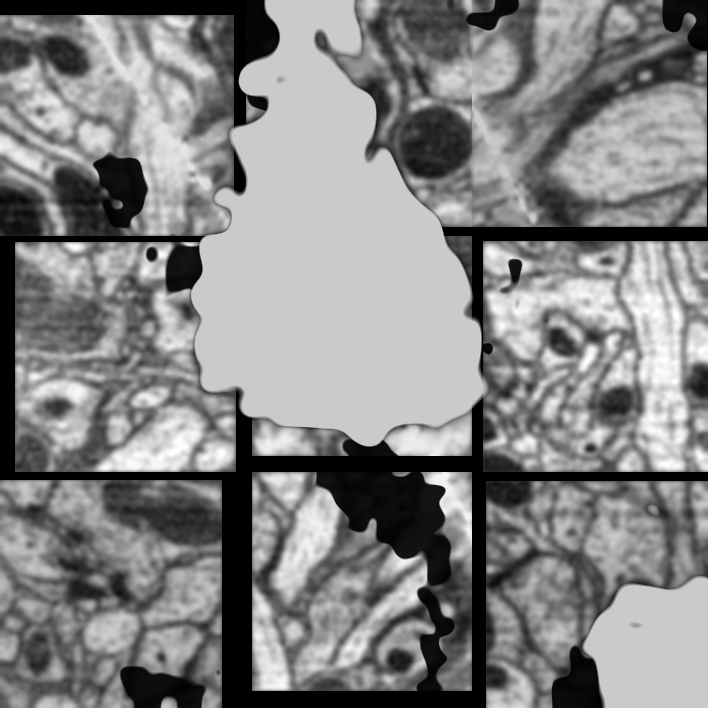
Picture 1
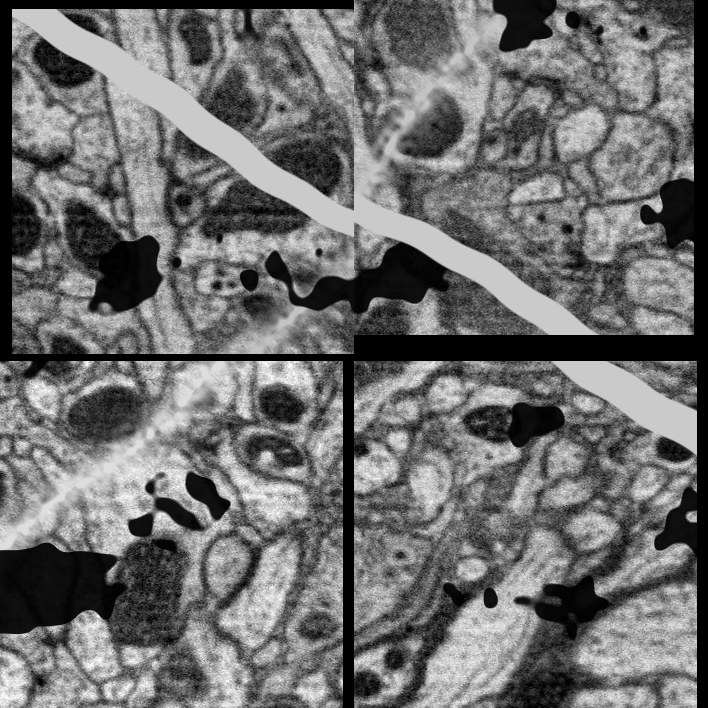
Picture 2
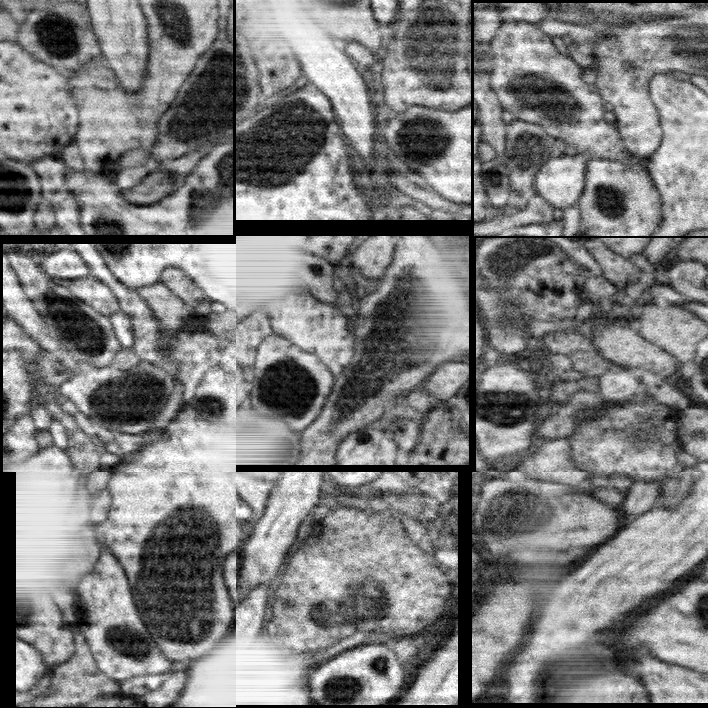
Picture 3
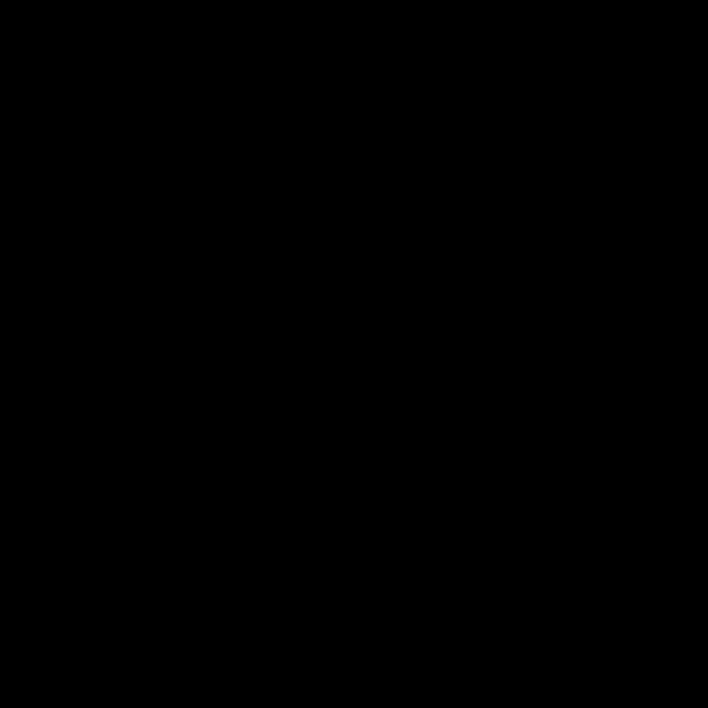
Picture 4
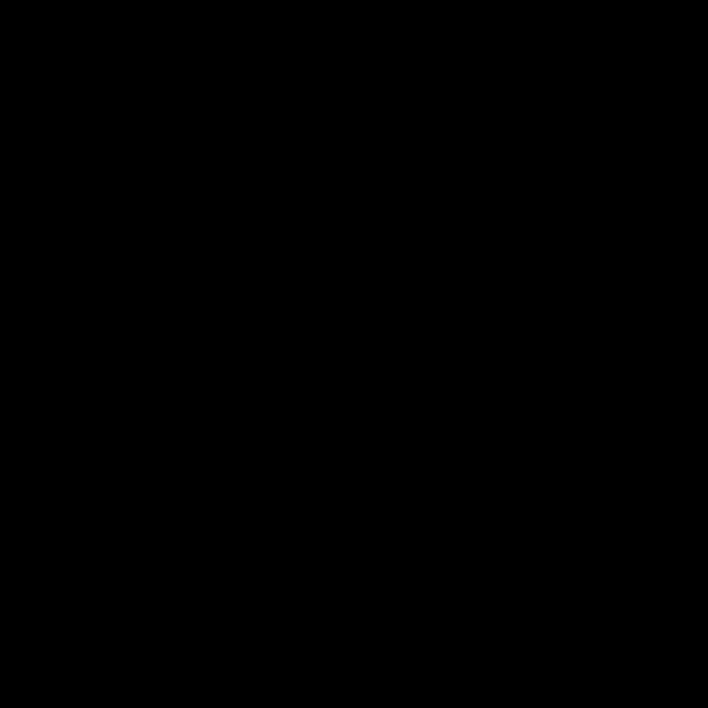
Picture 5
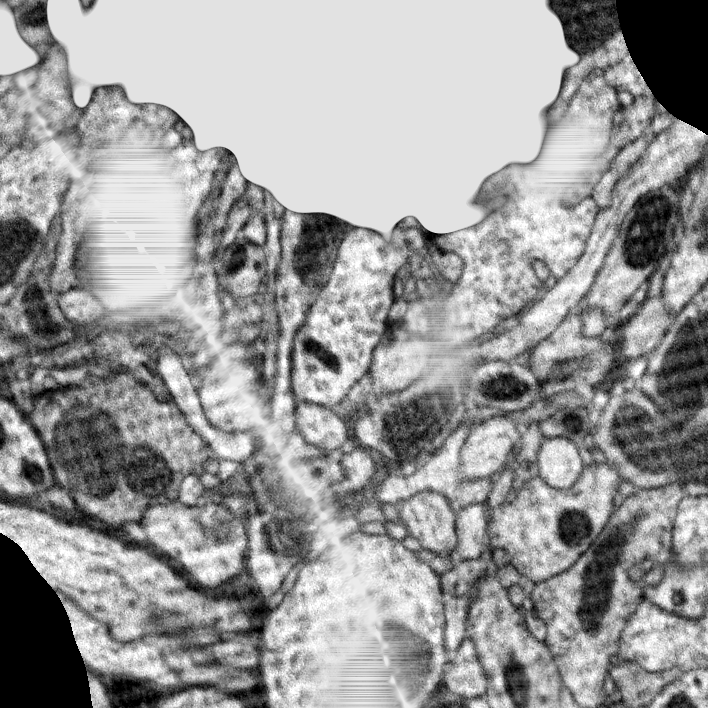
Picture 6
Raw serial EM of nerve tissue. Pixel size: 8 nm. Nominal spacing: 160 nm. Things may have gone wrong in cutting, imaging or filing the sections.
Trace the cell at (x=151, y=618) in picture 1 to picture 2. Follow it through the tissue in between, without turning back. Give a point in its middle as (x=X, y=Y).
(x=686, y=77)

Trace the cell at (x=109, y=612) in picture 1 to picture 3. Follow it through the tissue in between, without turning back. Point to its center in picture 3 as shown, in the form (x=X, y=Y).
(x=560, y=181)

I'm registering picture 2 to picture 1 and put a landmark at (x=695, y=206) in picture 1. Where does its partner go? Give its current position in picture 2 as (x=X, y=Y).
(x=691, y=698)

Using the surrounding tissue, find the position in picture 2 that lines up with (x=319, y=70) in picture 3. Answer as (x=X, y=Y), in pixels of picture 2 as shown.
(x=334, y=90)

